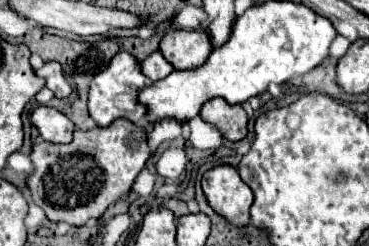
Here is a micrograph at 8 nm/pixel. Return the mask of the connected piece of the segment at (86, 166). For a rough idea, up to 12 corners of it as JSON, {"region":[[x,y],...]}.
{"region":[[127,119],[33,145],[27,179],[79,227],[129,193],[149,155]]}

